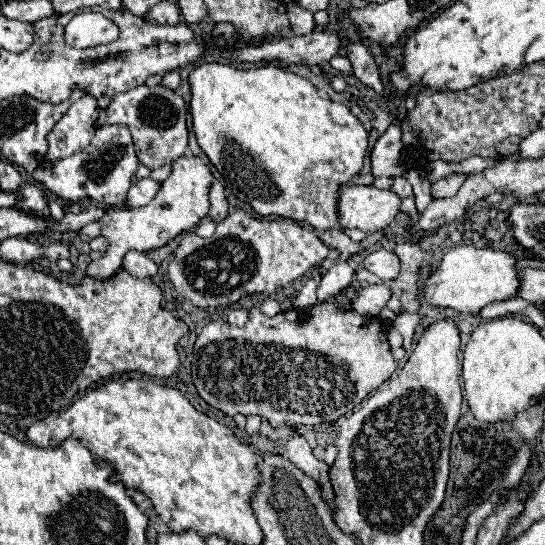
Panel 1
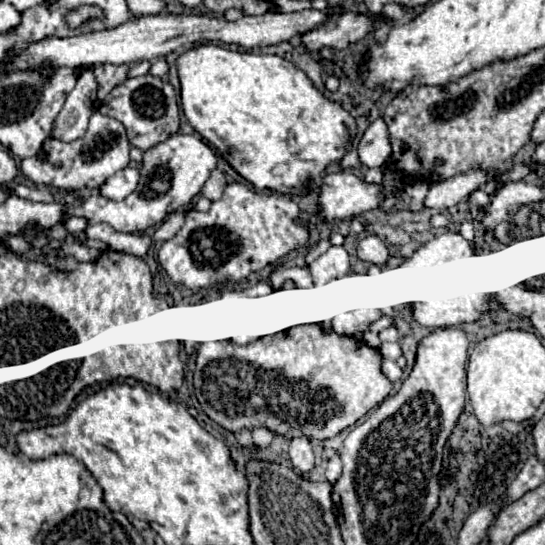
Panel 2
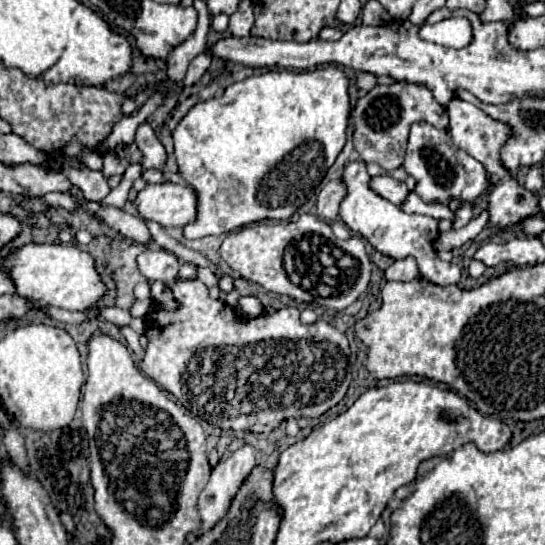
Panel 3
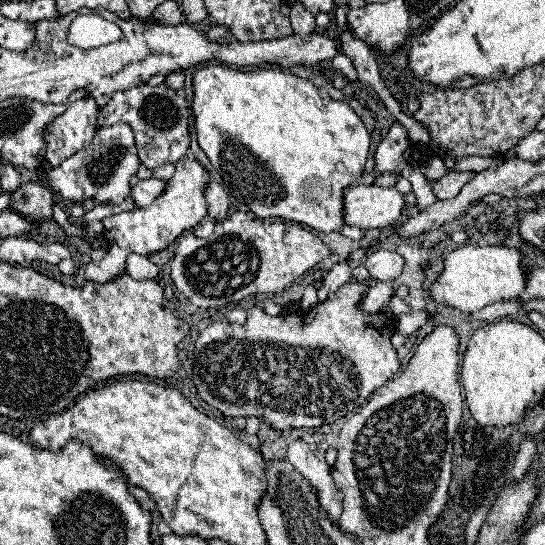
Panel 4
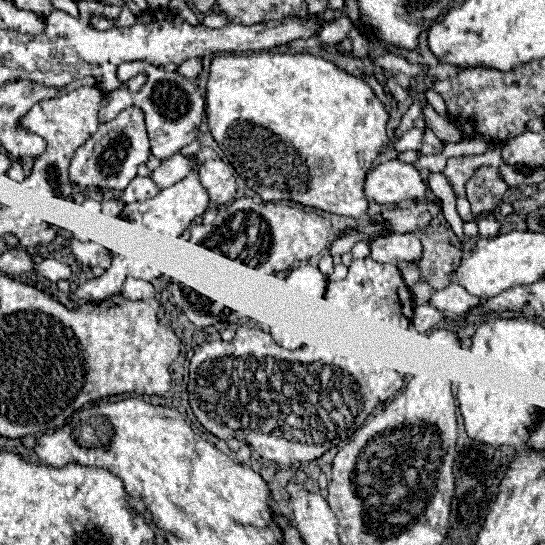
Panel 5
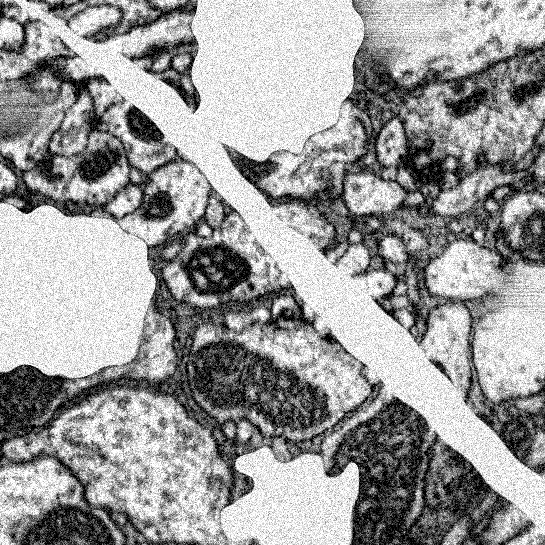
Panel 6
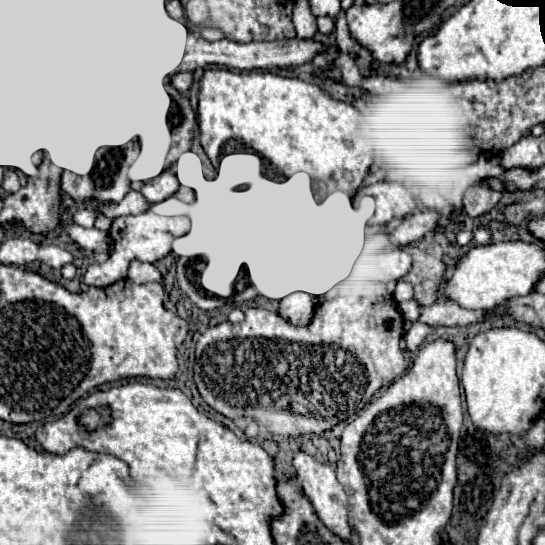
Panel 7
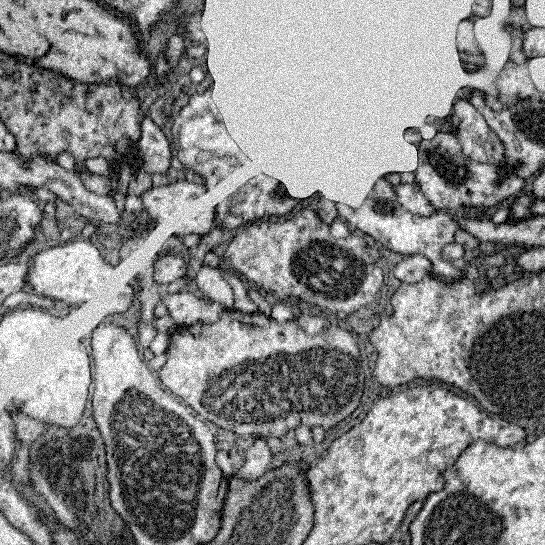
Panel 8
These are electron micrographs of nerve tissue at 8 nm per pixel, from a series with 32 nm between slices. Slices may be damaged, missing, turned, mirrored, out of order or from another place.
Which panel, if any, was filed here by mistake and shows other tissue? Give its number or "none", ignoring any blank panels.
none

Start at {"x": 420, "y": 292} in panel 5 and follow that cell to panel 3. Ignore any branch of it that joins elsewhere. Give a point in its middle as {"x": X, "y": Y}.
{"x": 139, "y": 309}

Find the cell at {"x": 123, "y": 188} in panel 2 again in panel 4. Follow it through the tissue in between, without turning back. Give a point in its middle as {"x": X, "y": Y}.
{"x": 147, "y": 191}

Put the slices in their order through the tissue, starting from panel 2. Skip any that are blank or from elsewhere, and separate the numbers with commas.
2, 6, 8, 1, 4, 3, 7, 5

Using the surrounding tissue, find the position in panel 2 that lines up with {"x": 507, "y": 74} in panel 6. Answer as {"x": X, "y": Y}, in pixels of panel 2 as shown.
{"x": 493, "y": 80}

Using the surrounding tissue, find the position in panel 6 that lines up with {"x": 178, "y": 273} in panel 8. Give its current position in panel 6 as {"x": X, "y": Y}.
{"x": 386, "y": 252}

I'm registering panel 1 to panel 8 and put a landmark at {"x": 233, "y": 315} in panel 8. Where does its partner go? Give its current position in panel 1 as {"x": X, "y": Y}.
{"x": 317, "y": 309}

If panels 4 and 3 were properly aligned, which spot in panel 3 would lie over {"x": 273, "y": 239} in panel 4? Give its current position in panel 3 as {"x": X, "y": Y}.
{"x": 271, "y": 239}

